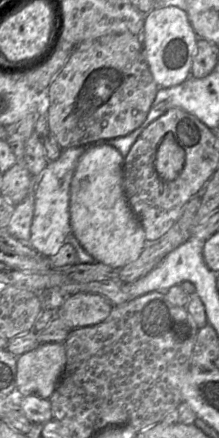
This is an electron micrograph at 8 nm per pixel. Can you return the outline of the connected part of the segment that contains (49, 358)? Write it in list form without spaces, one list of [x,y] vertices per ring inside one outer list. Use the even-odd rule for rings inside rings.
[[[41,343],[17,357],[16,393],[49,399],[66,365],[64,343]]]

